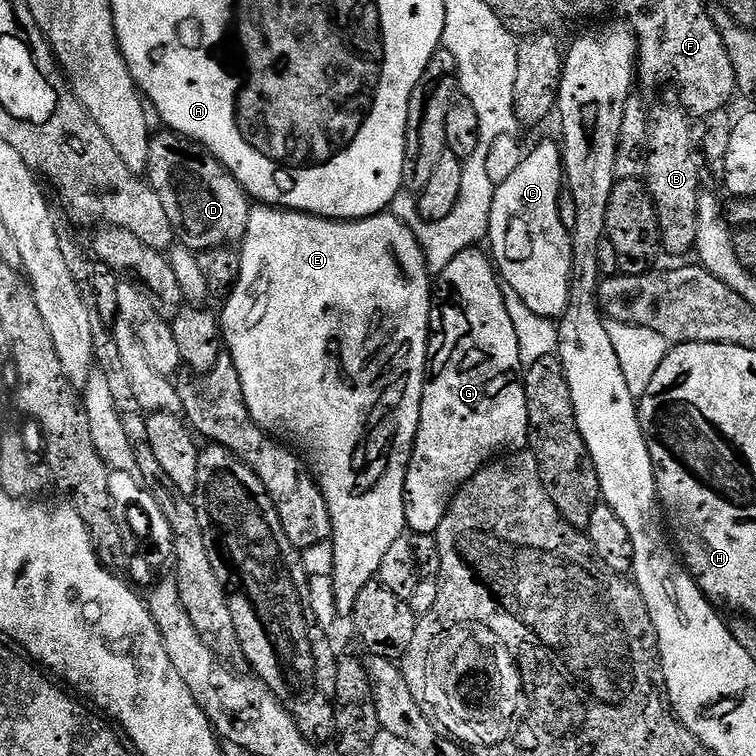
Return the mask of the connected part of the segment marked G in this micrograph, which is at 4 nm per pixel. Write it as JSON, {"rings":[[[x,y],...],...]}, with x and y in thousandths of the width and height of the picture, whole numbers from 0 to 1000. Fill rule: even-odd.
{"rings":[[[620,331],[608,335],[598,347],[591,348],[590,357],[593,357],[593,388],[587,392],[587,409],[581,409],[579,423],[587,427],[587,451],[582,455],[574,466],[574,491],[570,493],[569,501],[565,507],[565,519],[561,524],[561,540],[557,548],[556,575],[550,590],[549,614],[542,624],[542,634],[540,636],[540,698],[544,702],[550,702],[549,706],[556,712],[566,712],[581,705],[589,685],[593,684],[593,673],[598,671],[599,660],[604,651],[614,644],[619,636],[627,634],[635,623],[649,614],[652,608],[657,607],[663,601],[677,601],[684,595],[693,595],[701,587],[701,557],[697,549],[683,545],[667,545],[667,540],[661,536],[661,519],[667,519],[672,513],[672,496],[676,492],[683,492],[688,487],[688,460],[690,462],[690,439],[683,429],[677,425],[677,413],[671,407],[672,397],[667,393],[668,377],[664,374],[663,366],[659,364],[659,354],[651,351],[651,344],[640,333],[630,333],[632,331]]]}

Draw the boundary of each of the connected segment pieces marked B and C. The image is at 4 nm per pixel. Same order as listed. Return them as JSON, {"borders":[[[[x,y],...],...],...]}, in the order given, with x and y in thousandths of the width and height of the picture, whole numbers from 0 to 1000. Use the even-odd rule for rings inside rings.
{"borders":[[[[898,140],[880,142],[866,167],[860,197],[864,205],[858,247],[874,276],[880,327],[892,336],[907,336],[922,327],[926,310],[926,254],[929,228],[937,218],[927,168]]],[[[737,189],[704,196],[690,221],[676,229],[656,250],[655,263],[672,284],[672,303],[667,307],[667,339],[672,345],[667,354],[664,349],[664,365],[675,378],[677,374],[685,390],[693,392],[694,402],[712,418],[745,419],[759,397],[759,312],[751,308],[746,286],[741,282],[741,253],[747,253],[747,249],[749,206]]]]}

